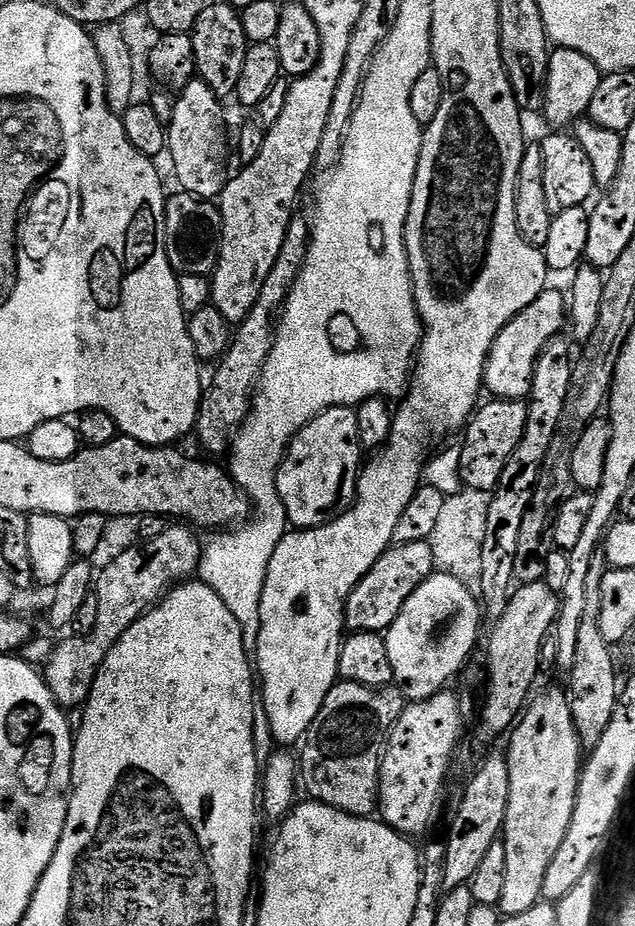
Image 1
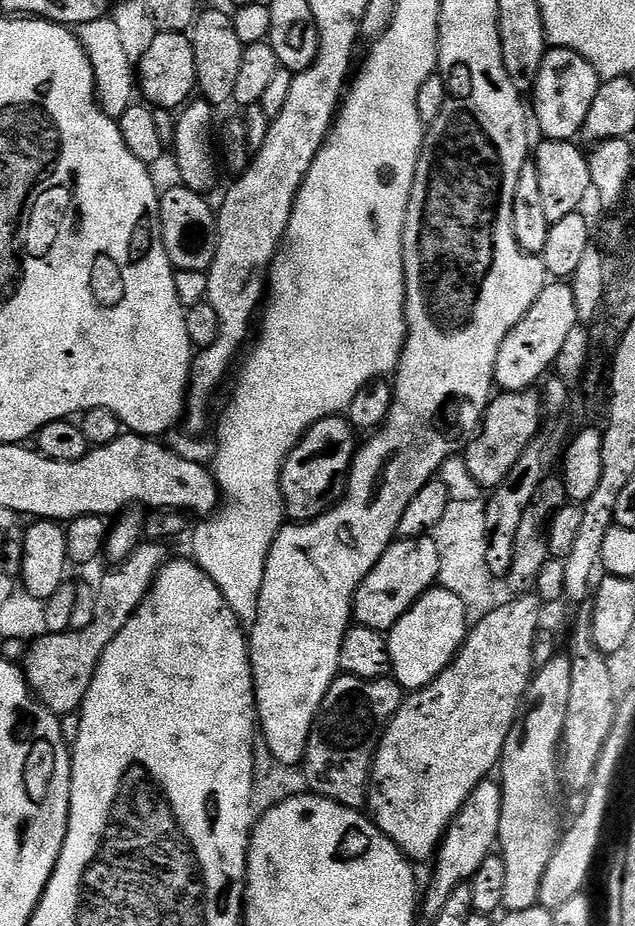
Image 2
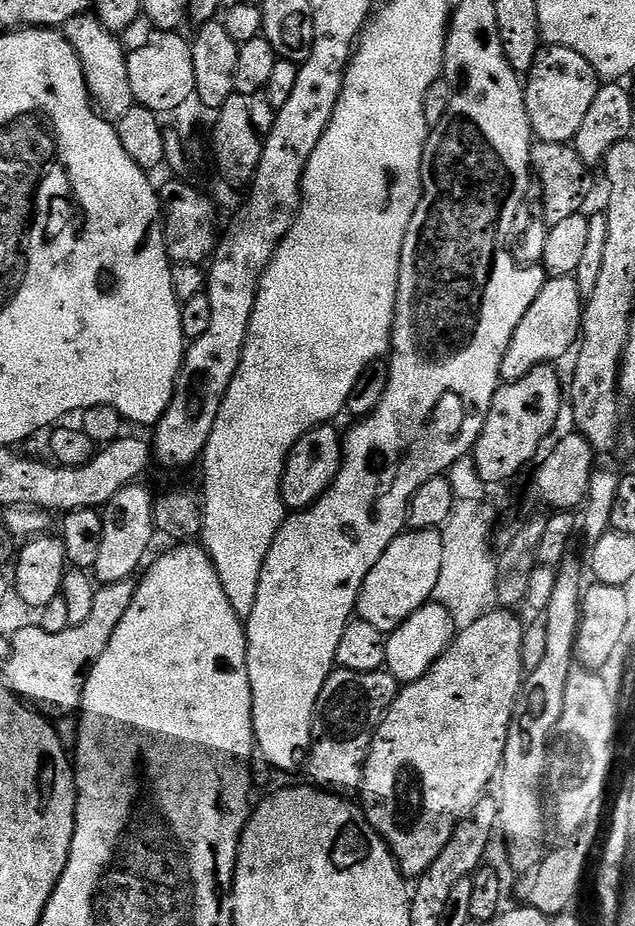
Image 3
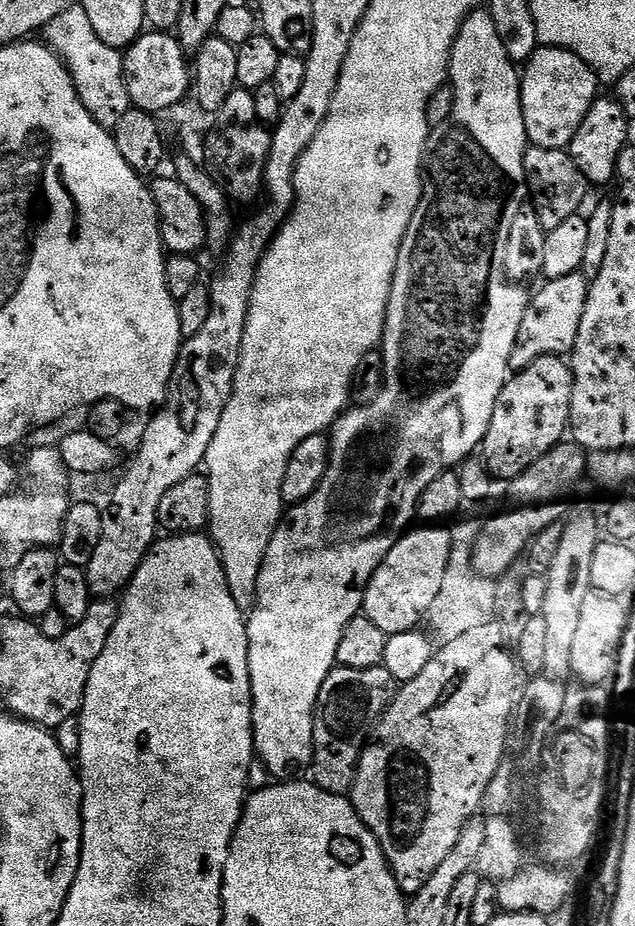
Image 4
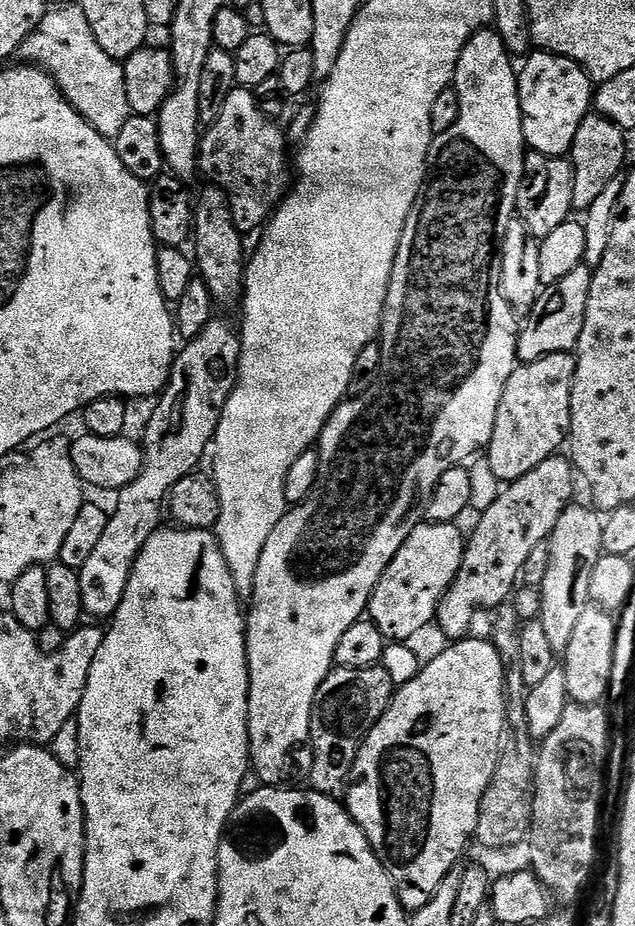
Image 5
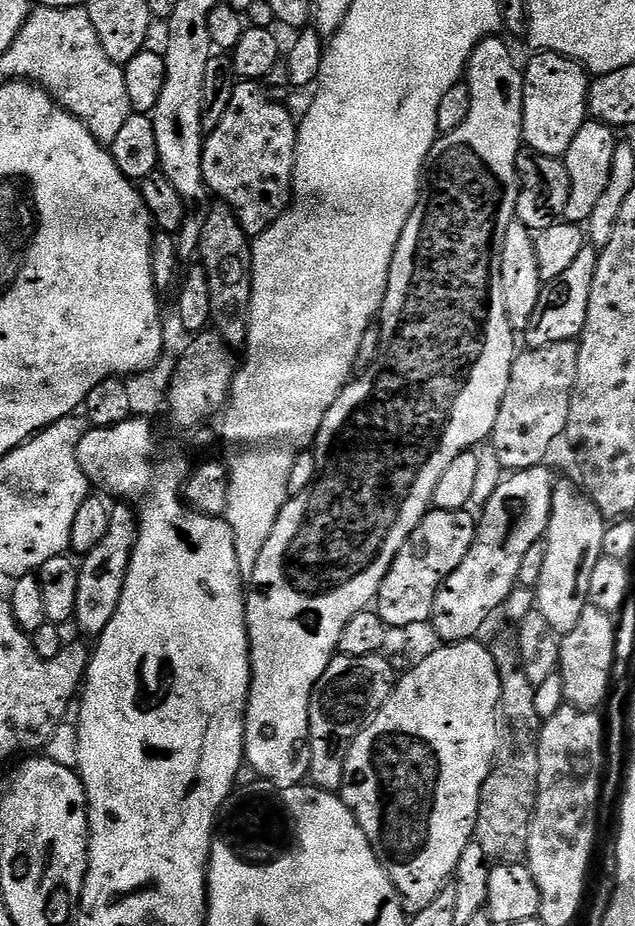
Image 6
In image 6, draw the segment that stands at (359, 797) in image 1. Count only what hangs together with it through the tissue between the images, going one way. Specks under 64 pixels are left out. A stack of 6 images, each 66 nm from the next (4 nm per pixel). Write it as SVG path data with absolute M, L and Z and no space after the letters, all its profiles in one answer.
M337 654L326 666L322 678L318 678L308 707L308 749L312 763L308 775L311 783L324 793L339 793L352 739L376 717L396 688L398 672L391 663L384 654L362 658Z

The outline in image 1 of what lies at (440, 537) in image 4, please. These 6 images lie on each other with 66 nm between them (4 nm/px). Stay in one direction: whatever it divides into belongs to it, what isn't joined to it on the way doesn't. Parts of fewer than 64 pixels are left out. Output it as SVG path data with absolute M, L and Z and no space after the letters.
M427 540L397 544L382 554L378 562L354 586L344 611L344 622L349 633L354 632L379 632L387 633L389 626L398 618L402 606L406 606L406 598L422 586L435 569L434 555Z

